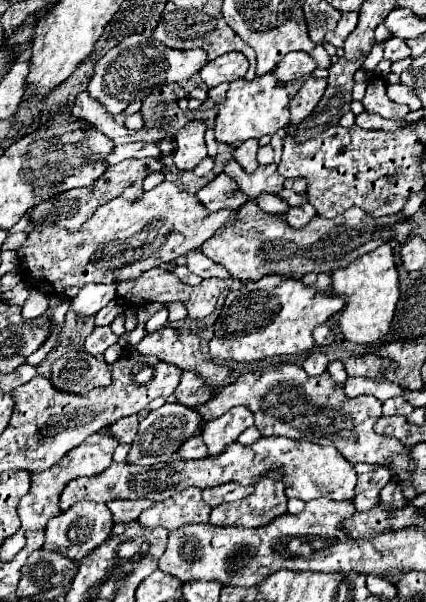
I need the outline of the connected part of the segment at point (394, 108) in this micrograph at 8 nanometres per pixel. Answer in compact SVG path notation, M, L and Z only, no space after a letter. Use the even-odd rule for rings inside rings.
M371 76L367 80L367 92L365 92L365 98L361 100L363 106L365 106L365 110L367 112L377 112L383 118L391 118L391 120L403 118L409 112L409 106L391 102L387 98L385 88L387 88L387 82L381 76Z

